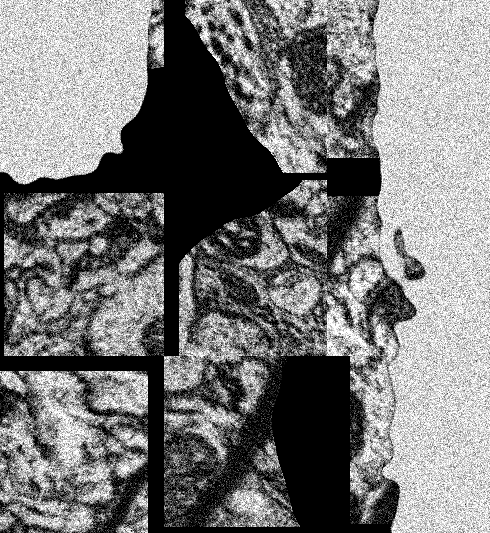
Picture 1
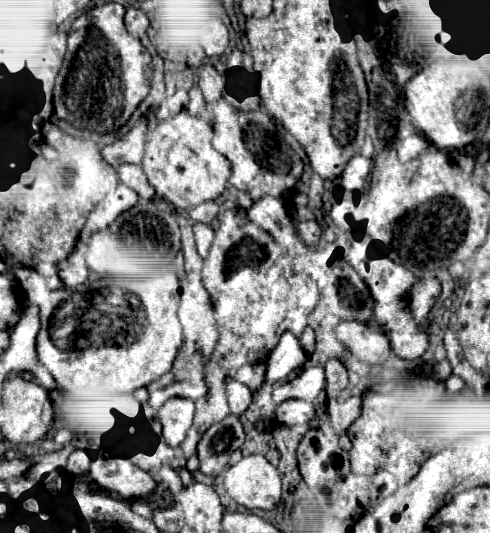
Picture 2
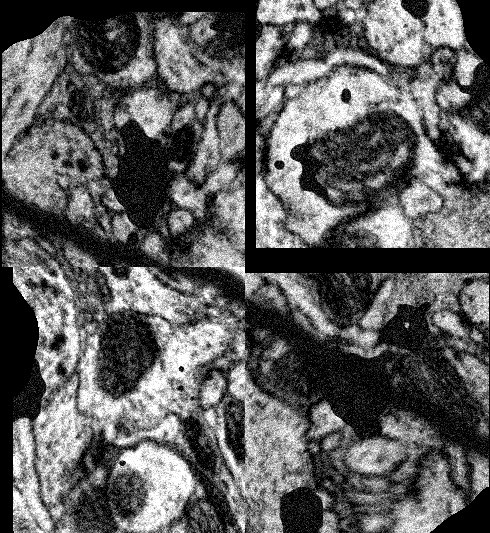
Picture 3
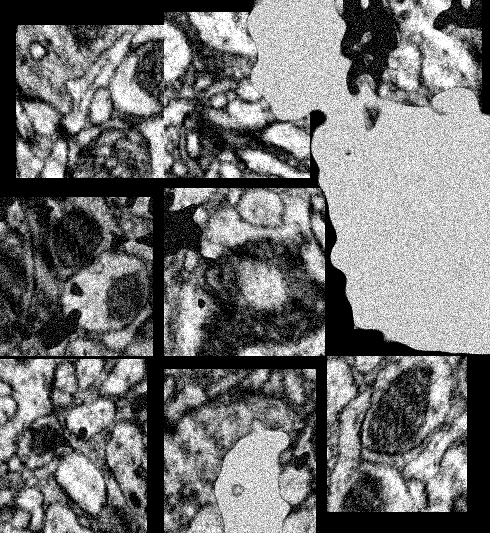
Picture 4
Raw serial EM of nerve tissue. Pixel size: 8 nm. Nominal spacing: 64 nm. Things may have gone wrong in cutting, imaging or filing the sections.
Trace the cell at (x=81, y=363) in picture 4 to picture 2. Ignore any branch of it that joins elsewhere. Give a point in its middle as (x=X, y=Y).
(x=288, y=356)

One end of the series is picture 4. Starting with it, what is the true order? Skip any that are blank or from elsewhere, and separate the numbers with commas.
4, 2, 3, 1

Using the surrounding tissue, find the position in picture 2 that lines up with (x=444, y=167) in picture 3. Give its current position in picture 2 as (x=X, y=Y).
(x=36, y=290)

